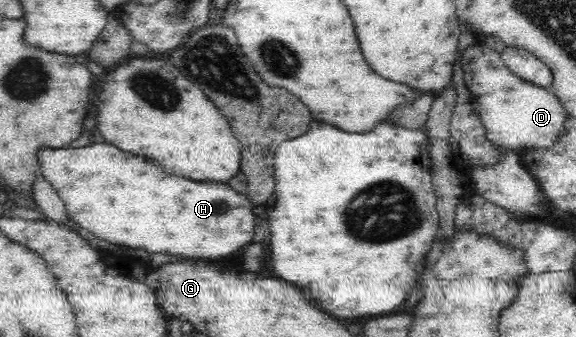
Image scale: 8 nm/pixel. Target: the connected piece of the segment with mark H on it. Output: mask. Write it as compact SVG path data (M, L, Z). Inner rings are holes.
M89 144L78 148L44 148L37 154L42 177L46 179L64 201L65 209L74 223L92 232L96 238L112 244L144 248L150 254L172 254L216 260L232 254L248 244L254 236L252 204L247 196L220 182L192 182L186 178L170 176L146 158L124 154L112 144Z

